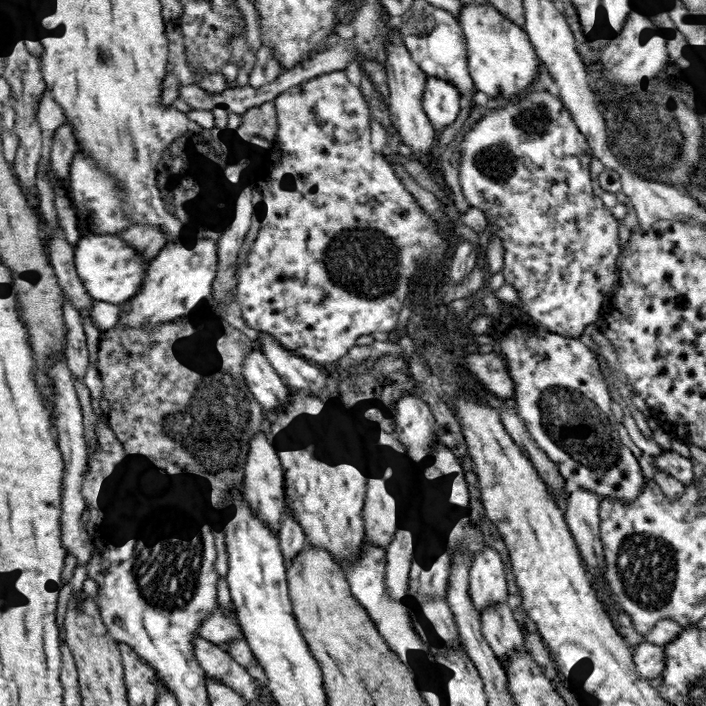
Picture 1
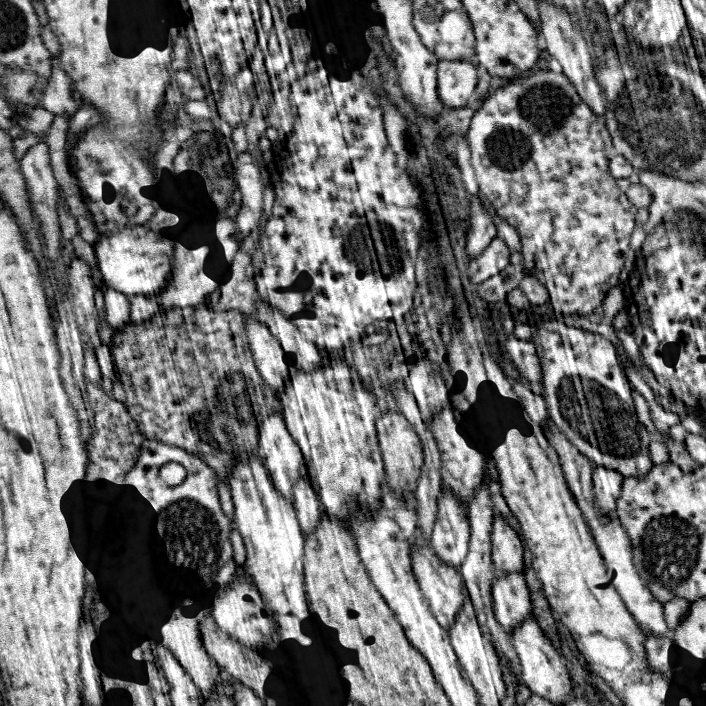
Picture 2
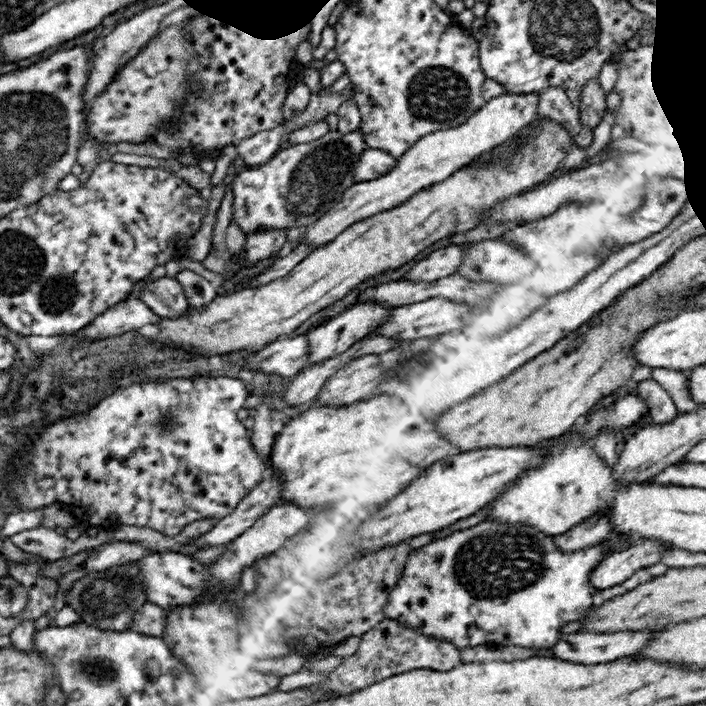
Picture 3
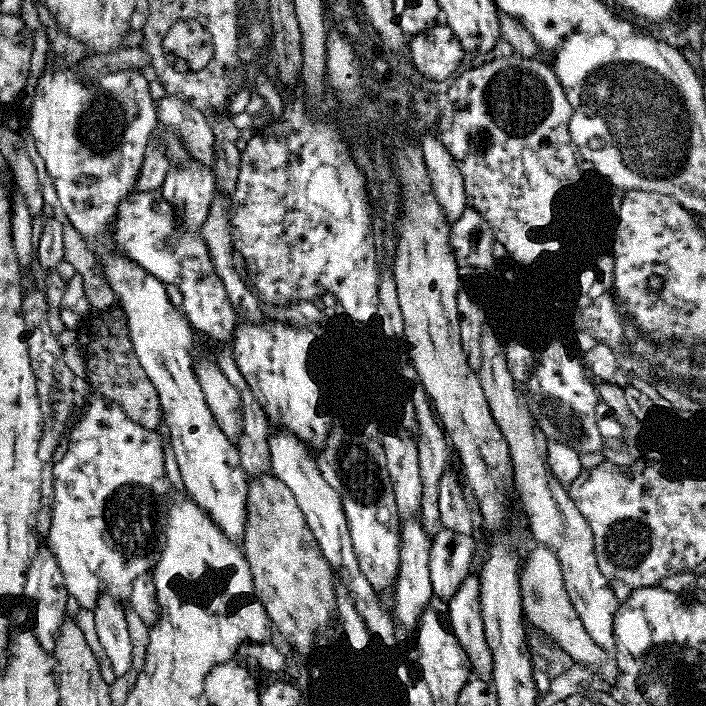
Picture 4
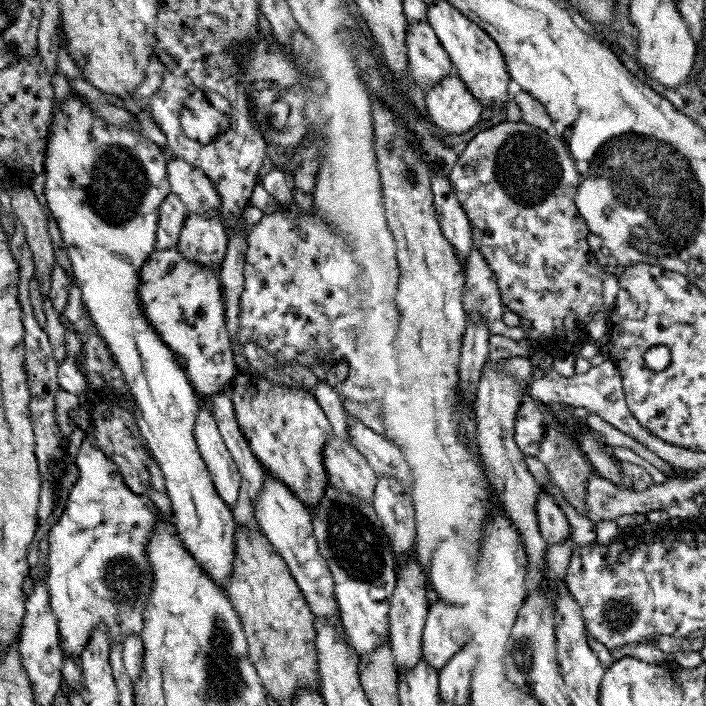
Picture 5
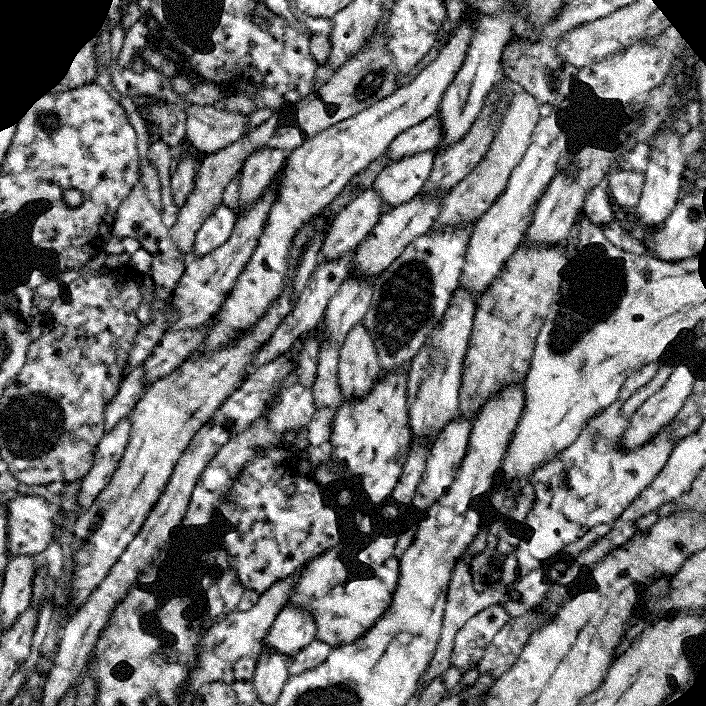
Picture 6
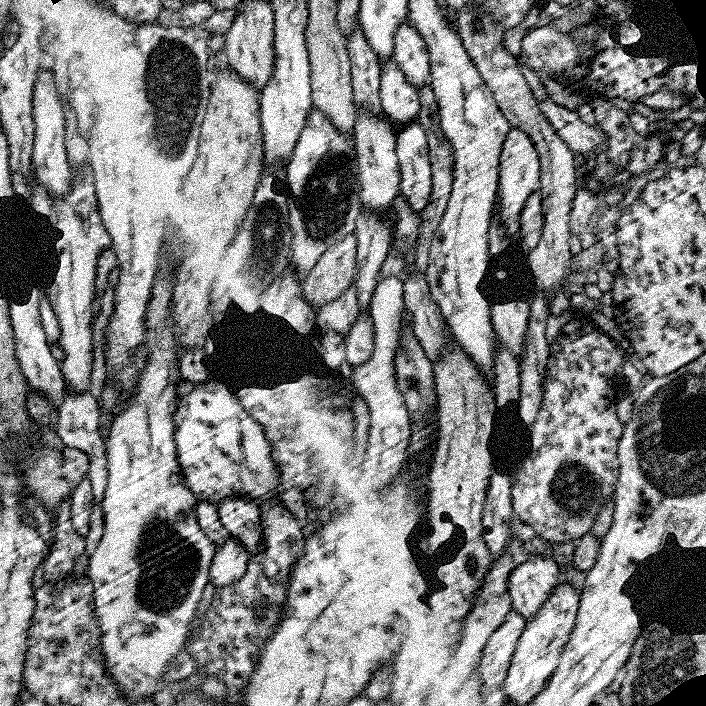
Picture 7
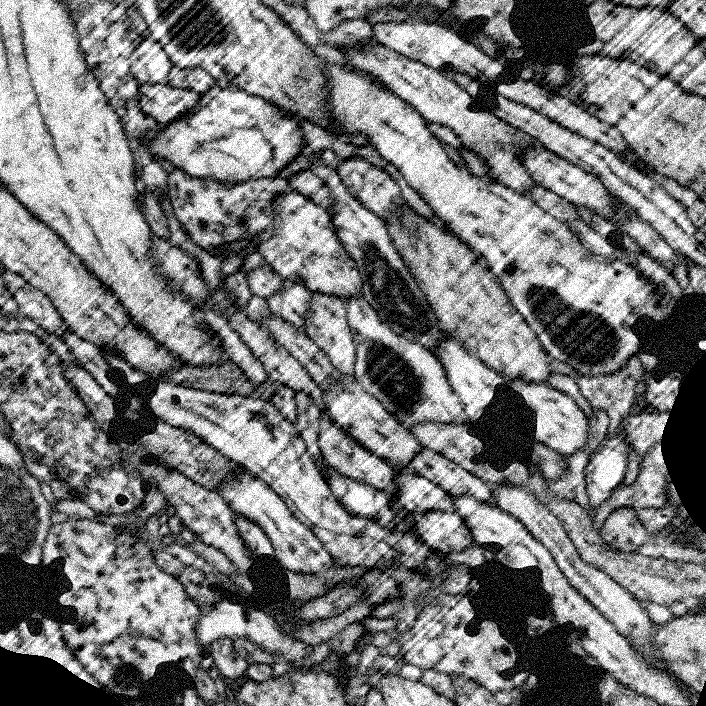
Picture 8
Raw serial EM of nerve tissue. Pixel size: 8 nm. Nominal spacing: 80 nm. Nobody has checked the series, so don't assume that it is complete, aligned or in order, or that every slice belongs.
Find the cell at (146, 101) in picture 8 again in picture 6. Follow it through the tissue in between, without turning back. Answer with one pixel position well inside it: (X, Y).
(293, 627)

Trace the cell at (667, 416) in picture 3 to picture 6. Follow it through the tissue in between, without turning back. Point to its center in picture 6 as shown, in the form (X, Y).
(625, 186)

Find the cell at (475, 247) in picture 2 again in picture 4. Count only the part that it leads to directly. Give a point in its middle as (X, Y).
(446, 183)

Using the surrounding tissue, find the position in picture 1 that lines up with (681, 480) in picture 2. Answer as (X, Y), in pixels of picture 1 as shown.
(663, 497)

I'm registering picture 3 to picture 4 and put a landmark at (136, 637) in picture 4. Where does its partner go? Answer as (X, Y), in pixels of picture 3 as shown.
(613, 547)

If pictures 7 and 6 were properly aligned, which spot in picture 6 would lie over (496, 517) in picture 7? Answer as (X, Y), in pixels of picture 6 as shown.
(85, 493)

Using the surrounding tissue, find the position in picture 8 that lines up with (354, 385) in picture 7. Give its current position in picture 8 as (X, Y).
(235, 284)

